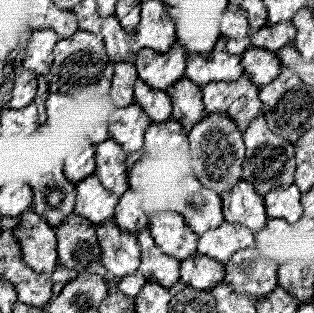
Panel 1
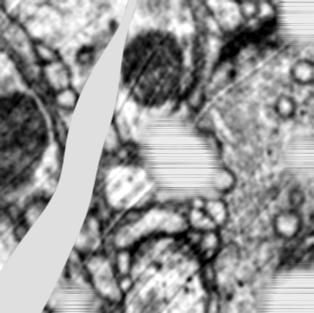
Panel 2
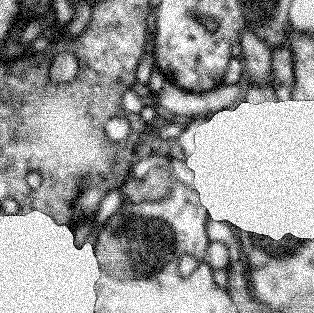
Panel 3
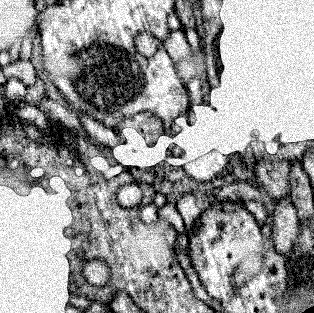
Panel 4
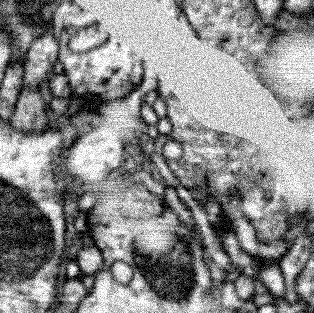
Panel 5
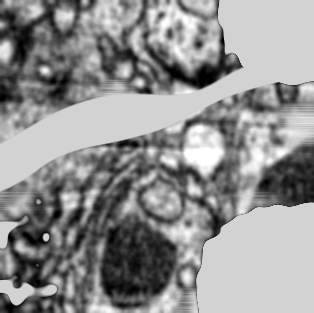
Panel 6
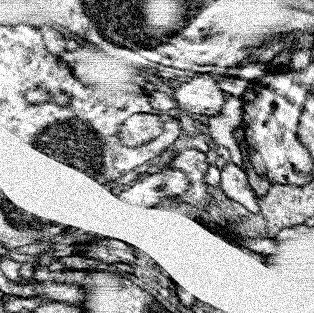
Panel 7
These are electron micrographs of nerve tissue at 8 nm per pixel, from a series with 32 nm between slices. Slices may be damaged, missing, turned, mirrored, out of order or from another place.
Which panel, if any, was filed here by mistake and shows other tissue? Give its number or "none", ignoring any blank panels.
1

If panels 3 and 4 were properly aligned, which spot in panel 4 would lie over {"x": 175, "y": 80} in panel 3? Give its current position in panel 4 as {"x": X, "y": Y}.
{"x": 199, "y": 222}

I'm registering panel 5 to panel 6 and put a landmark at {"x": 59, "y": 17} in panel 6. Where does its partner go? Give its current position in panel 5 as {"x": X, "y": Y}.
{"x": 275, "y": 10}

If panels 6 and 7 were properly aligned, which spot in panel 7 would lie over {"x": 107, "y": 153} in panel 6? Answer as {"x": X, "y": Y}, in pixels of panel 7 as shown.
{"x": 183, "y": 187}

